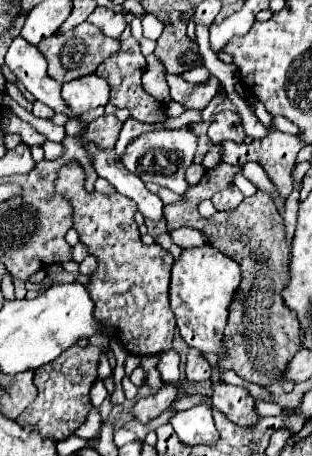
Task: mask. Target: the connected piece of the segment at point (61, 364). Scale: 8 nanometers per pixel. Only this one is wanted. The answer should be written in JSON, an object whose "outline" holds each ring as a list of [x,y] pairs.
{"outline":[[[75,344],[73,348],[67,348],[53,364],[35,370],[37,400],[29,404],[29,408],[17,418],[17,422],[21,426],[33,424],[45,438],[63,440],[71,436],[87,420],[87,414],[93,408],[89,402],[89,390],[97,380],[97,364],[101,352],[99,347],[93,345],[81,347]]]}

